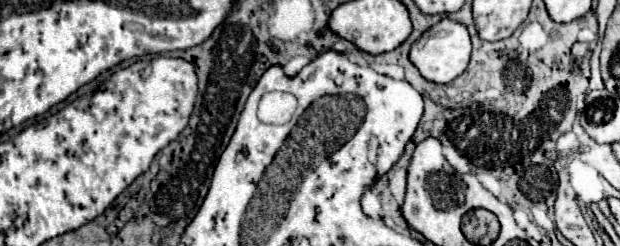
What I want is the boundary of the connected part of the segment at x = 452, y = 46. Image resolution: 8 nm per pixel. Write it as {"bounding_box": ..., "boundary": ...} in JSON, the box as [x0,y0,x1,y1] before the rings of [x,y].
{"bounding_box":[410,18,470,84],"boundary":[[[442,18],[436,26],[432,26],[428,32],[424,32],[410,48],[410,62],[418,68],[418,72],[434,84],[450,84],[454,78],[458,78],[470,60],[470,36],[466,26],[452,22],[448,18]]]}

